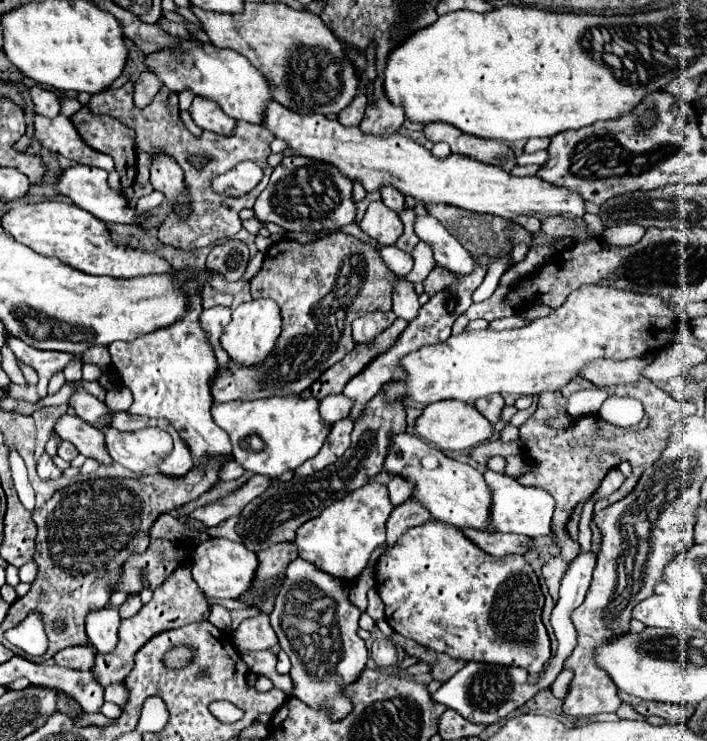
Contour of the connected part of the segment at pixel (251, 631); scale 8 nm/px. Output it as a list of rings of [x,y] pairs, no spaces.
[[[253,616],[241,622],[233,632],[235,646],[239,650],[269,650],[277,644],[277,636],[269,624],[269,616]]]

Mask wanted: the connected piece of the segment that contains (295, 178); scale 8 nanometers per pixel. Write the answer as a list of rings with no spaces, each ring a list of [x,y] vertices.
[[[285,156],[283,162],[273,170],[269,186],[259,194],[253,212],[261,222],[273,222],[287,232],[339,230],[341,226],[353,224],[357,216],[357,206],[353,202],[353,182],[333,164],[323,160]]]

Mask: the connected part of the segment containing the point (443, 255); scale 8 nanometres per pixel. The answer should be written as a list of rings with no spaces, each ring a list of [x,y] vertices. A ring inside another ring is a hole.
[[[417,216],[415,218],[417,236],[433,248],[435,262],[451,272],[469,274],[475,268],[473,256],[443,228],[439,220],[433,216]]]

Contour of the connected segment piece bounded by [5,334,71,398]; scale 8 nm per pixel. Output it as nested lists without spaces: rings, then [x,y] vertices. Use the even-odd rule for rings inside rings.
[[[5,334],[5,344],[7,344],[7,348],[15,354],[17,362],[27,364],[27,366],[31,366],[31,368],[37,370],[37,374],[39,374],[37,390],[39,390],[39,396],[41,396],[41,398],[47,396],[47,382],[49,382],[49,378],[51,378],[57,370],[63,370],[63,368],[69,364],[69,360],[71,360],[71,354],[37,350],[37,348],[27,346],[23,340],[19,340],[19,338],[11,336],[11,334]]]

